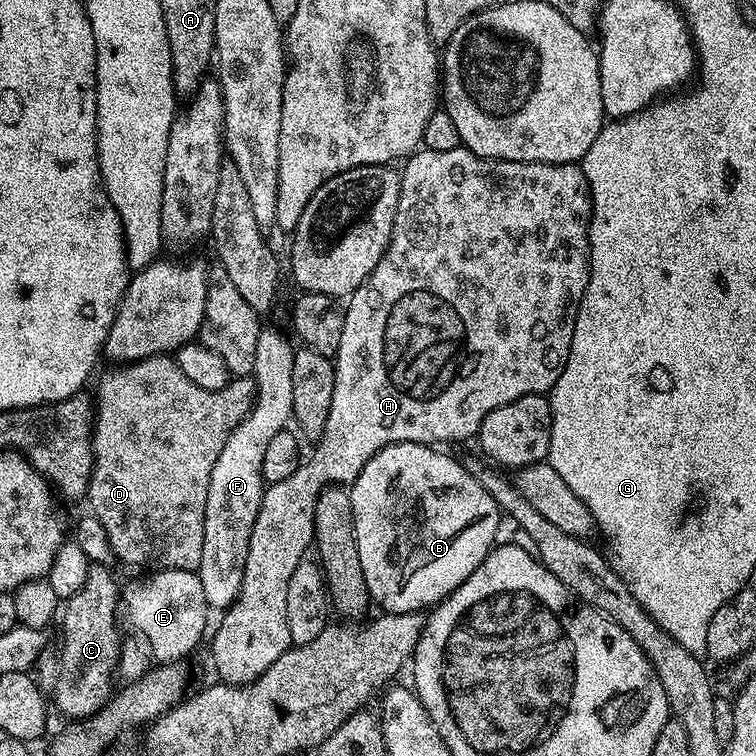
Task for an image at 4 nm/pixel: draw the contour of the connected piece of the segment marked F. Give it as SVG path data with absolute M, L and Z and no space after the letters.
M268 326L261 327L258 350L254 350L252 409L230 434L226 446L222 446L222 454L218 454L218 462L214 462L214 470L210 474L210 490L204 511L202 562L197 572L209 607L214 610L226 610L240 593L250 536L264 498L266 450L270 442L274 442L274 434L285 431L292 420L294 344L289 340Z

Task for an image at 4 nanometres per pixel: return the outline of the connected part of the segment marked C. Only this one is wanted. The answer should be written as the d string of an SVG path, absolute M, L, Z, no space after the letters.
M89 563L88 573L86 574L86 582L82 586L82 590L78 590L78 594L73 596L66 601L62 608L62 620L64 616L64 658L60 666L60 678L56 682L56 704L54 700L54 708L61 712L64 716L74 716L80 718L84 715L87 717L89 714L95 713L97 709L101 707L109 699L110 692L108 694L108 687L112 684L112 674L120 667L120 657L122 655L122 649L120 649L120 628L116 625L116 612L118 616L118 609L122 604L122 588L121 585L116 585L116 576L112 573L113 569L107 564L93 564Z

